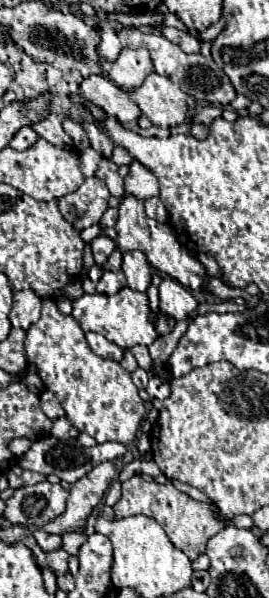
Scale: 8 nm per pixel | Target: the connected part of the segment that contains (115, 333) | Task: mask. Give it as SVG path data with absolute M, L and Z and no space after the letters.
M123 288L113 296L83 294L81 298L73 300L71 316L81 324L81 328L85 332L103 334L109 342L115 342L121 348L133 348L135 344L149 346L157 338L151 308L147 302L147 294L141 294L141 292L131 290L131 288Z

